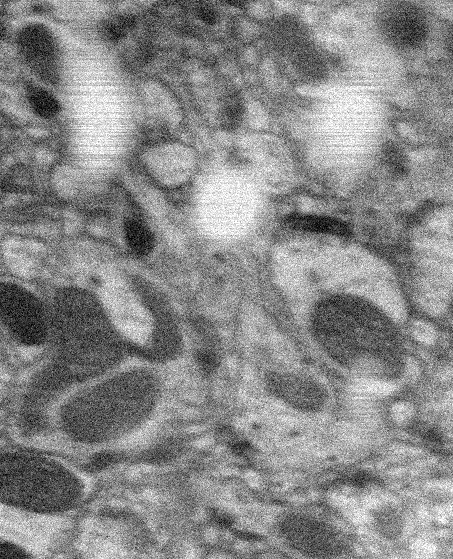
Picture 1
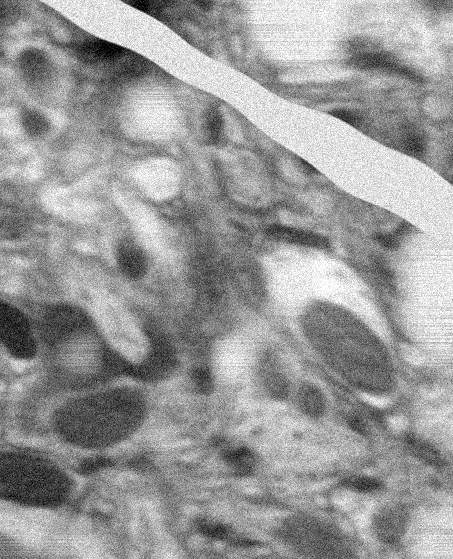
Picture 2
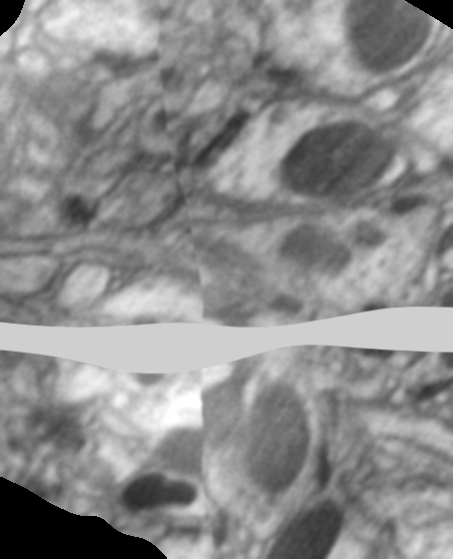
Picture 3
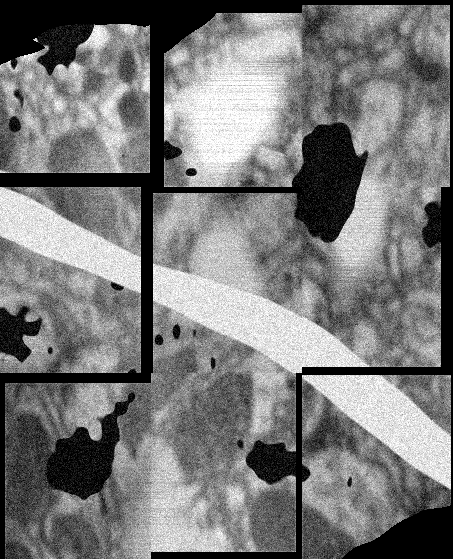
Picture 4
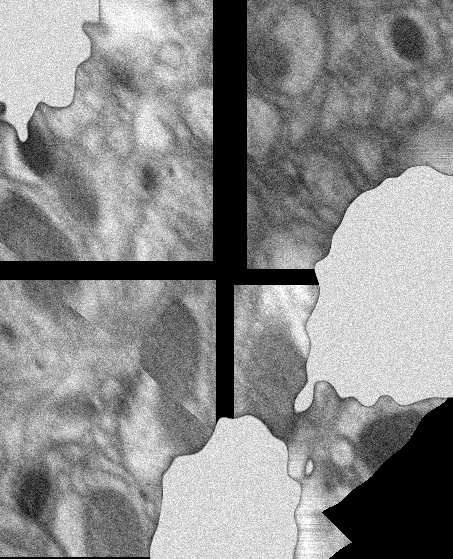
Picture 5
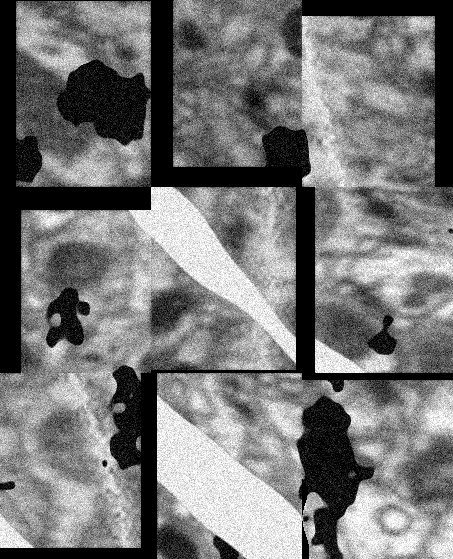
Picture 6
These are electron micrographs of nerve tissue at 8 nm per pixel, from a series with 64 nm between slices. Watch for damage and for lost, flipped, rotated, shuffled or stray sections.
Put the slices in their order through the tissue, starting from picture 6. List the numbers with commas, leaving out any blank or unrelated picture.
6, 5, 4, 3, 2, 1

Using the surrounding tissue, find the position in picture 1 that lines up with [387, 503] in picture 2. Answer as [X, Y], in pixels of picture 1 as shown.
[387, 498]

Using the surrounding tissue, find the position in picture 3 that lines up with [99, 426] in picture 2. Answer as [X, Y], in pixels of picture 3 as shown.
[286, 439]

